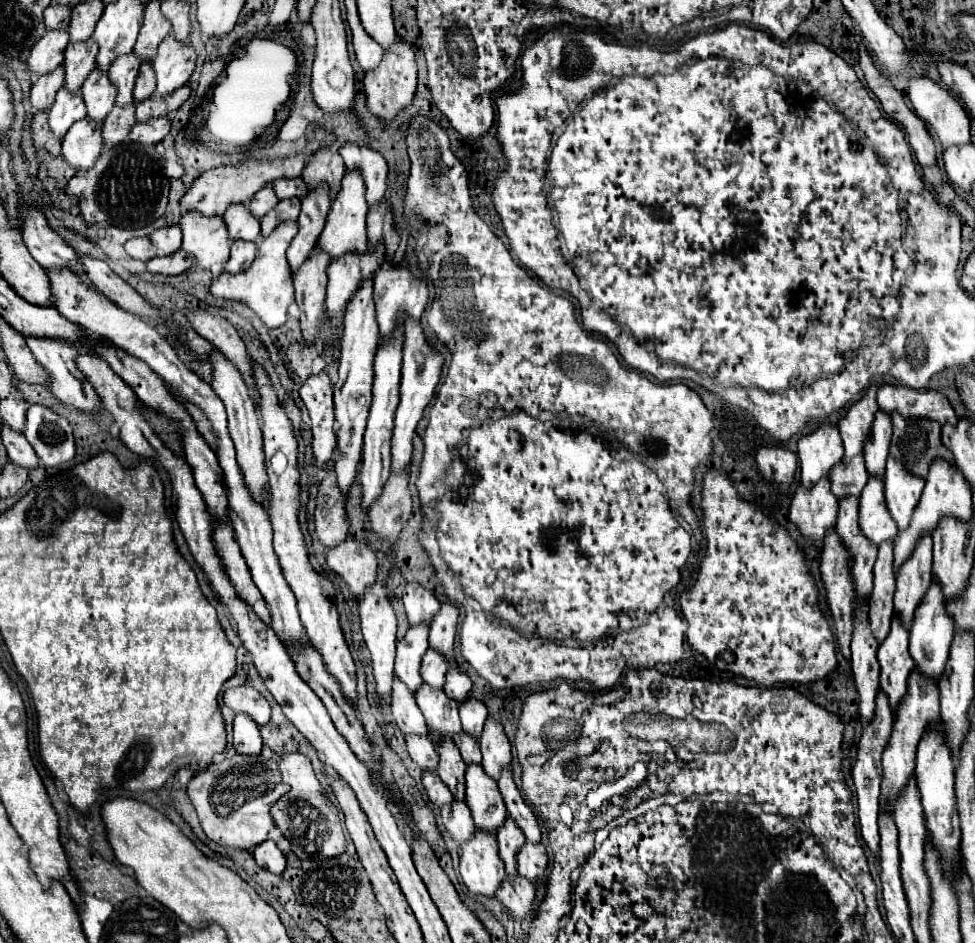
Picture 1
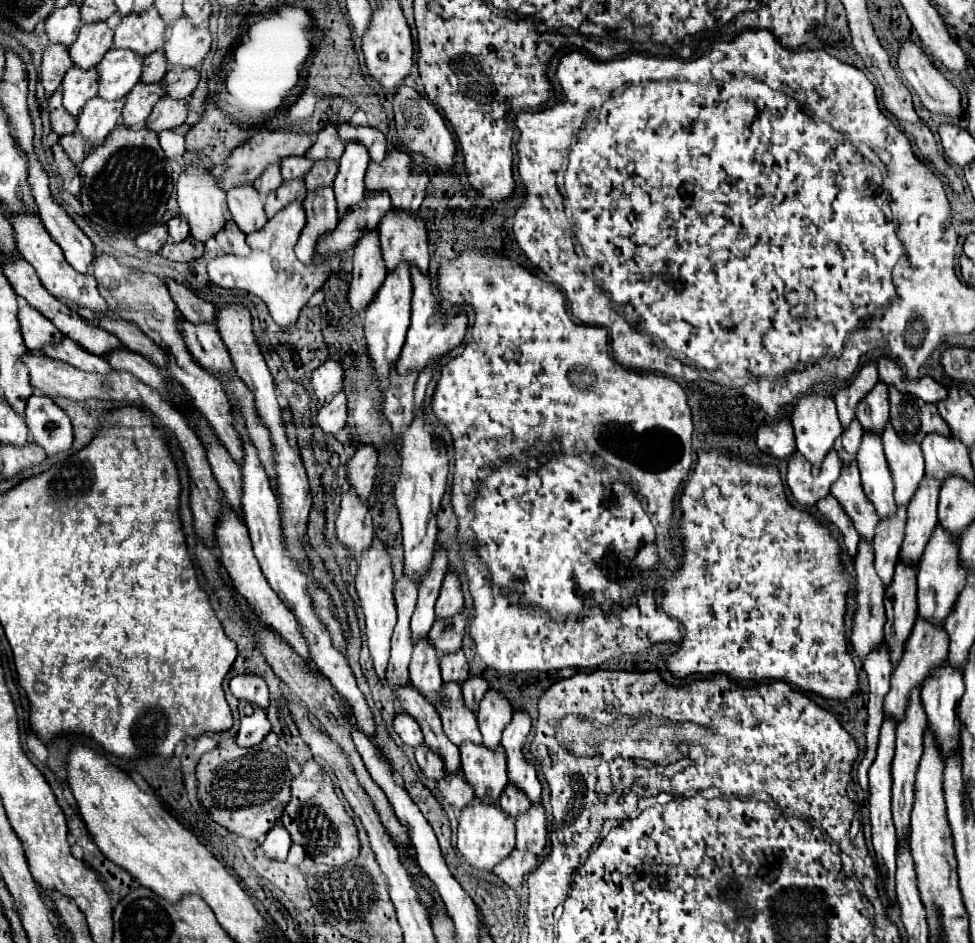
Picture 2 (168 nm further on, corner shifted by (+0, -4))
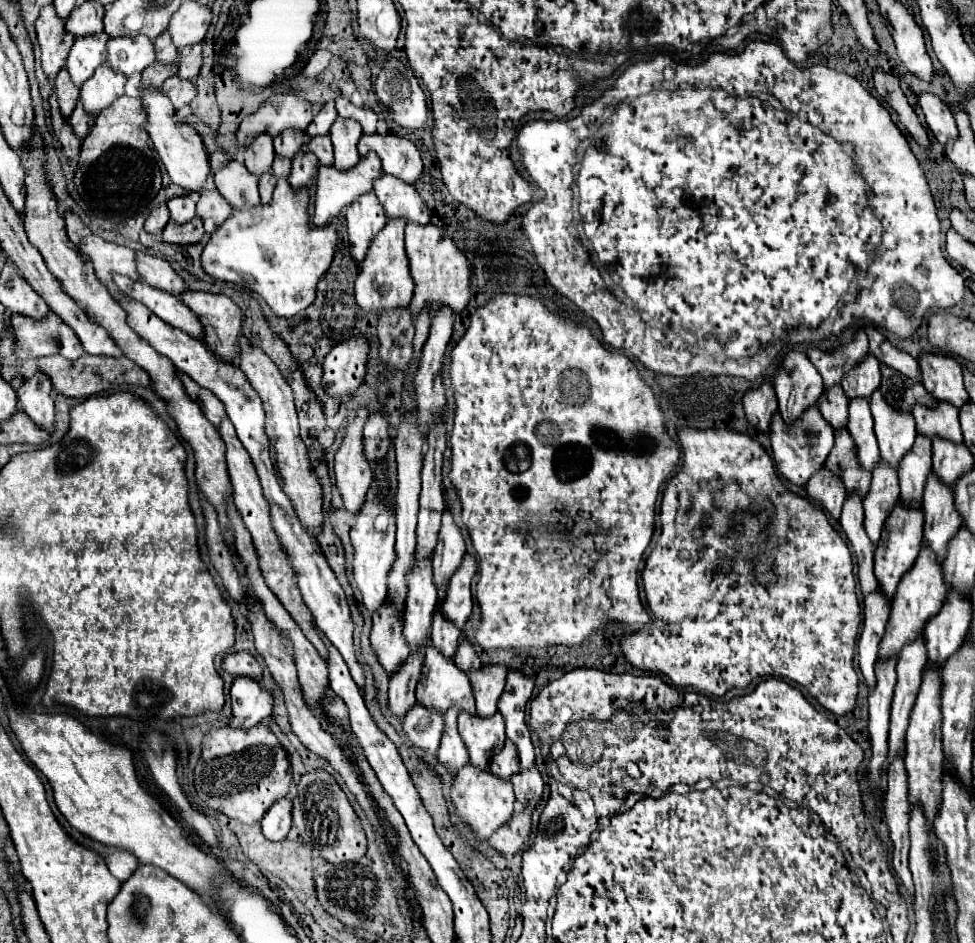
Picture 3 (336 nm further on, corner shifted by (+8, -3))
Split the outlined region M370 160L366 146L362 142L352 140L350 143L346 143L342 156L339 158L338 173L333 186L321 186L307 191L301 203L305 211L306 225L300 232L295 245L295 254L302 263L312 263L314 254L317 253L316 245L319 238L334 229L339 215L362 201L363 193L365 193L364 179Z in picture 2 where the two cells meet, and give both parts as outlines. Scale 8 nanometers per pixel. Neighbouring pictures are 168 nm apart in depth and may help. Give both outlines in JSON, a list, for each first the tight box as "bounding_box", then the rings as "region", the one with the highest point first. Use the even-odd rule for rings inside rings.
[{"bounding_box":[333,140,370,215],"region":[[[352,140],[346,143],[333,183],[339,215],[362,201],[365,193],[364,179],[370,160],[368,149],[362,142]]]},{"bounding_box":[295,186,338,263],"region":[[[333,186],[309,190],[303,199],[306,225],[295,245],[295,254],[302,263],[312,263],[316,245],[322,235],[332,231],[338,222],[338,205]]]}]

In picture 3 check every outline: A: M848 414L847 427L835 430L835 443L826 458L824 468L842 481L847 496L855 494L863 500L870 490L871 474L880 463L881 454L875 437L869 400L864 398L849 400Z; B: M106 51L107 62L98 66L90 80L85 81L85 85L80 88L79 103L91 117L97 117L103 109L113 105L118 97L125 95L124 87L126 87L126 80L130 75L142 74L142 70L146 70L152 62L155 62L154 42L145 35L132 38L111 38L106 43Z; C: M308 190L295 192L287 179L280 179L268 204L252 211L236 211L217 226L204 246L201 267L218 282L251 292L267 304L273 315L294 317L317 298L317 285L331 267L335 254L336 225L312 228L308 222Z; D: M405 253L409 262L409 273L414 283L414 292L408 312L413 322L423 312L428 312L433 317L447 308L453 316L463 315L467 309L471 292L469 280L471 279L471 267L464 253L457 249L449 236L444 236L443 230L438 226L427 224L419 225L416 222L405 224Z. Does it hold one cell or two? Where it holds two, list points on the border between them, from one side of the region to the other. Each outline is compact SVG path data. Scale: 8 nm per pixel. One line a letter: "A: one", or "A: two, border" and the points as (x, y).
A: two, border (845, 427), (853, 441), (859, 466), (871, 473)
B: two, border (108, 62), (113, 70), (121, 72), (127, 77)
C: one
D: one

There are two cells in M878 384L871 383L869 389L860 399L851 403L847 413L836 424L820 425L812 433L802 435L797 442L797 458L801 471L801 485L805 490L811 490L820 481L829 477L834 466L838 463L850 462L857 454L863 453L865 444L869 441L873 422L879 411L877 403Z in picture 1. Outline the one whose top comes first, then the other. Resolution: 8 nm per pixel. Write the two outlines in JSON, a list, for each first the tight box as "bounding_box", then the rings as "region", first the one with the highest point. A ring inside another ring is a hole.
[{"bounding_box":[836,383,879,462],"region":[[[871,383],[869,389],[860,399],[851,403],[844,417],[836,423],[843,442],[844,462],[850,462],[865,450],[865,444],[869,441],[873,422],[879,411],[877,389],[878,384]]]},{"bounding_box":[797,424,843,490],"region":[[[836,424],[820,425],[812,433],[802,435],[797,444],[802,469],[800,484],[805,490],[829,477],[834,466],[843,461],[843,442]]]}]

